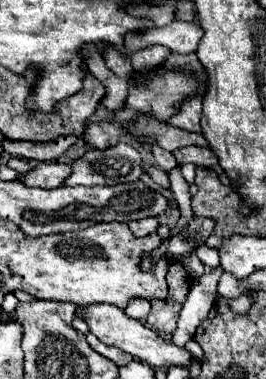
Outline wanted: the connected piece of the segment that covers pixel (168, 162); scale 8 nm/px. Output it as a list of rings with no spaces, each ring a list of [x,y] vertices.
[[[153,146],[153,148],[151,148],[151,152],[153,152],[153,156],[155,156],[157,166],[159,166],[159,168],[163,168],[165,172],[171,172],[171,170],[177,166],[177,160],[175,160],[175,156],[173,156],[171,152],[161,150],[159,146]]]

